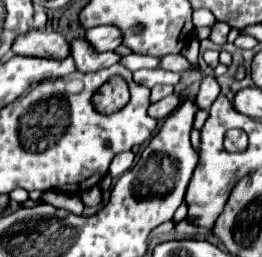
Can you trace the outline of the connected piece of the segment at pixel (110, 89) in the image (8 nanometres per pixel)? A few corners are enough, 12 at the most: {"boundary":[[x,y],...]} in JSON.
{"boundary":[[110,78],[94,94],[98,114],[112,114],[128,104],[124,78]]}

